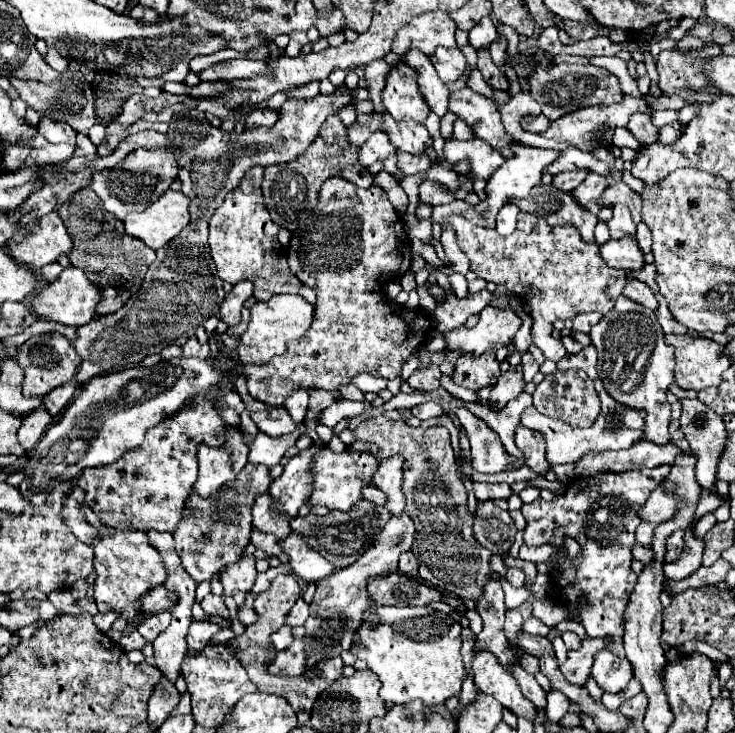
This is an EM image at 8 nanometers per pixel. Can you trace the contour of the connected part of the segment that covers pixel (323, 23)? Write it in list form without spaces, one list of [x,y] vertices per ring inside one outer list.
[[[335,8],[334,13],[326,19],[326,17],[322,17],[322,13],[317,10],[314,26],[320,29],[320,35],[322,35],[322,37],[328,37],[330,33],[336,33],[338,29],[344,28],[343,14],[338,8]]]

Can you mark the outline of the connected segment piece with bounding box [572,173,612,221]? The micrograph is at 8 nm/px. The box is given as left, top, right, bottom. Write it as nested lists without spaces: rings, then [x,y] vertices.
[[[590,173],[574,191],[572,195],[576,197],[576,201],[586,207],[588,211],[592,211],[600,221],[608,221],[612,207],[602,207],[598,201],[604,193],[604,189],[608,187],[608,181],[604,181],[604,177],[600,177],[598,173]]]

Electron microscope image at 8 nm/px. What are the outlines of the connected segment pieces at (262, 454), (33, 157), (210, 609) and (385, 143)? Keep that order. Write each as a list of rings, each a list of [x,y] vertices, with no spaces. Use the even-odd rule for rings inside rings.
[[[302,422],[294,433],[284,435],[284,437],[268,437],[268,435],[260,433],[260,435],[256,437],[256,441],[250,445],[248,461],[250,461],[250,463],[262,463],[262,465],[266,465],[266,467],[278,465],[280,459],[282,459],[282,455],[288,451],[288,447],[294,445],[296,439],[306,433],[306,427],[307,424]]]
[[[42,135],[34,137],[30,141],[30,147],[32,147],[32,153],[26,159],[28,167],[46,165],[46,163],[62,163],[62,161],[74,157],[74,151],[76,151],[74,145],[52,145],[52,143],[44,141]]]
[[[206,595],[202,601],[202,609],[206,611],[206,615],[220,615],[220,617],[228,617],[228,607],[224,605],[222,597],[216,595]]]
[[[376,131],[376,133],[360,147],[358,161],[360,161],[362,167],[370,167],[370,165],[376,163],[376,161],[388,159],[388,155],[392,155],[392,153],[396,153],[396,147],[388,141],[388,135]]]

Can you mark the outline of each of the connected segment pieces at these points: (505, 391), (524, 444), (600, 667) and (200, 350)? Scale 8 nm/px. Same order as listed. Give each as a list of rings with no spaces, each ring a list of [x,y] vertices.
[[[502,373],[498,377],[498,381],[492,385],[492,391],[490,391],[490,399],[488,399],[488,405],[496,407],[496,409],[502,409],[510,399],[516,399],[520,393],[524,391],[524,379],[522,379],[522,373]]]
[[[518,425],[516,433],[514,433],[514,443],[524,453],[524,461],[530,469],[534,469],[536,473],[546,473],[550,469],[548,461],[544,457],[546,443],[544,443],[542,433],[536,433],[524,425]]]
[[[602,649],[594,657],[592,677],[602,687],[602,691],[618,693],[618,691],[626,689],[626,685],[630,683],[630,679],[634,675],[632,675],[632,667],[626,657],[618,657],[612,651]]]
[[[194,335],[194,337],[190,337],[184,345],[182,345],[182,349],[184,349],[184,357],[210,357],[210,347],[208,347],[208,343],[200,343],[198,341],[198,337]]]

